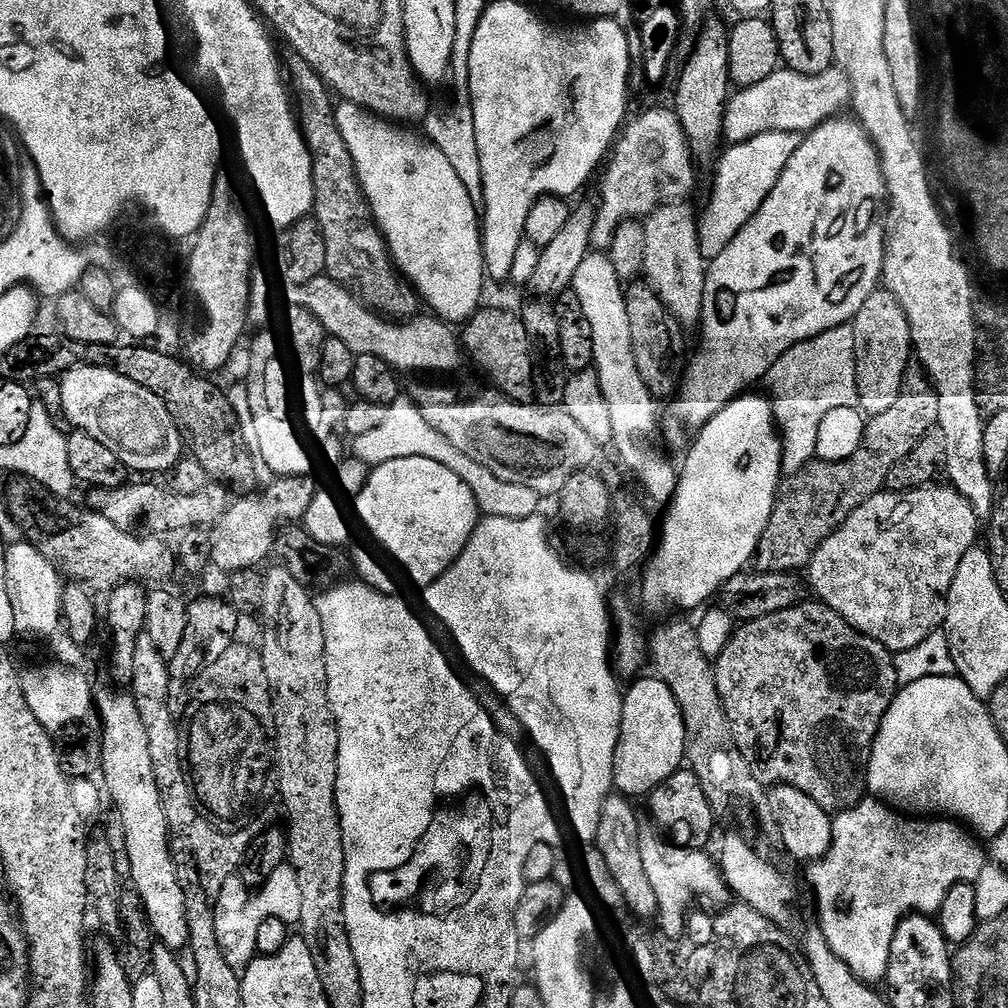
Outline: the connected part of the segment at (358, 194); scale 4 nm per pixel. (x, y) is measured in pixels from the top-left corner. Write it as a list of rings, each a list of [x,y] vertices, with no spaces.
[[[300,67],[296,72],[294,96],[298,101],[300,131],[312,153],[312,165],[316,173],[318,203],[314,216],[326,238],[328,272],[345,286],[357,284],[377,313],[396,322],[413,319],[421,311],[422,300],[416,289],[394,267],[388,242],[376,225],[372,204],[360,184],[360,174],[350,154],[350,146],[346,144],[342,130],[336,125],[338,104],[334,93],[313,68]]]

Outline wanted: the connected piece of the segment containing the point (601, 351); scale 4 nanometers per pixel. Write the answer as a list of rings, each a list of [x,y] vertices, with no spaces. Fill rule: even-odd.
[[[600,250],[589,254],[582,266],[578,266],[578,274],[574,274],[571,291],[578,302],[582,302],[582,310],[594,334],[594,366],[600,373],[600,385],[615,418],[614,444],[620,447],[625,466],[640,479],[649,498],[656,504],[667,506],[676,495],[678,468],[664,457],[663,450],[655,444],[662,428],[662,416],[660,420],[656,413],[657,397],[645,386],[636,365],[626,288],[611,255]]]

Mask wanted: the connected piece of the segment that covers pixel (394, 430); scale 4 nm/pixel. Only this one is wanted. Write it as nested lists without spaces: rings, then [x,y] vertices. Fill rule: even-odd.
[[[401,398],[391,405],[390,418],[386,418],[386,423],[379,430],[355,437],[354,443],[355,459],[371,466],[394,462],[398,458],[430,458],[434,462],[442,462],[442,466],[454,470],[472,487],[484,516],[530,518],[541,511],[542,497],[537,492],[514,482],[502,482],[502,478],[498,478],[494,470],[482,466],[482,462],[476,462],[462,450],[458,450],[458,446],[454,446],[454,442],[447,440],[431,423],[425,409],[419,403],[411,404],[407,398]]]

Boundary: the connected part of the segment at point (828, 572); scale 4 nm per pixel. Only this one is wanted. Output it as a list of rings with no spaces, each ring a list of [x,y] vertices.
[[[936,482],[907,492],[885,490],[850,514],[848,521],[816,551],[806,575],[823,603],[895,654],[918,646],[943,625],[954,576],[962,566],[962,558],[977,547],[979,536],[981,539],[982,518],[956,488],[943,488]]]

